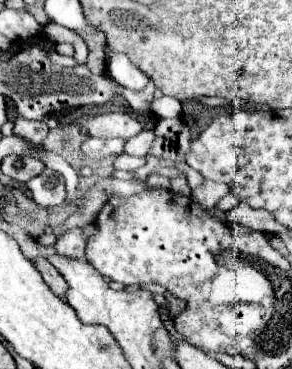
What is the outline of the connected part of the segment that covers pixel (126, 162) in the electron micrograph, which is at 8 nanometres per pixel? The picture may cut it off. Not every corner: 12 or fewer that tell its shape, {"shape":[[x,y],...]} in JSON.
{"shape":[[120,154],[114,170],[136,170],[146,164],[146,158]]}

